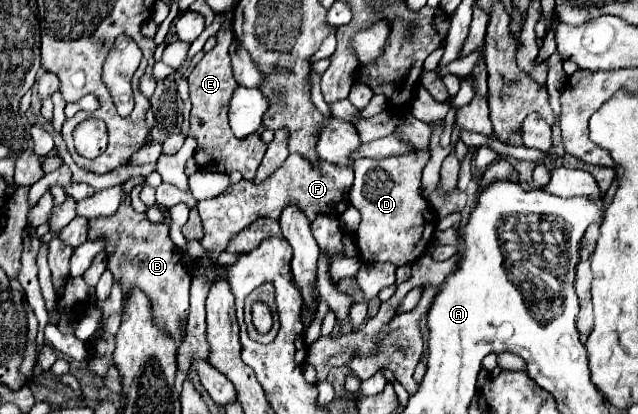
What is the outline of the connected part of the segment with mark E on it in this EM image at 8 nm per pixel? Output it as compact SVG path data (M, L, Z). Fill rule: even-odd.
M220 31L216 34L217 44L208 51L202 61L196 63L194 71L188 77L188 89L192 99L192 113L190 113L190 135L198 139L198 149L194 153L202 171L218 171L218 173L232 173L240 171L244 179L254 179L256 169L266 153L266 143L258 135L250 135L244 141L236 139L230 125L228 125L228 101L238 87L232 77L232 65L228 47L234 41L232 31Z

